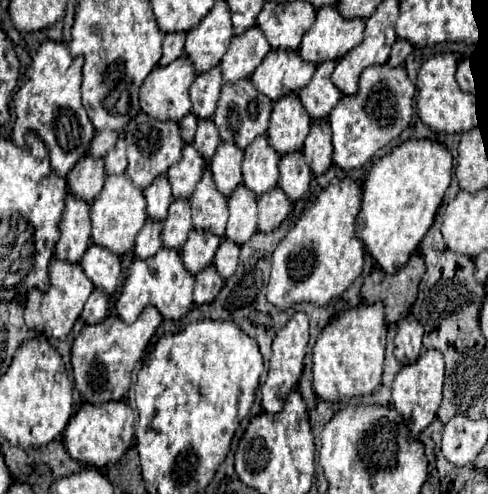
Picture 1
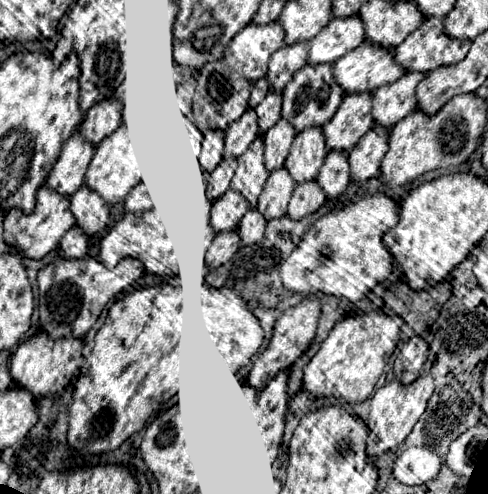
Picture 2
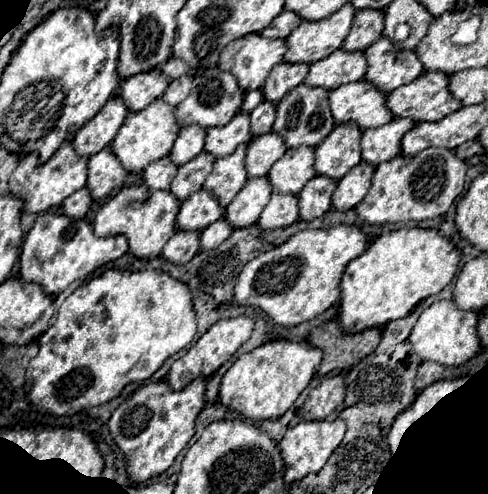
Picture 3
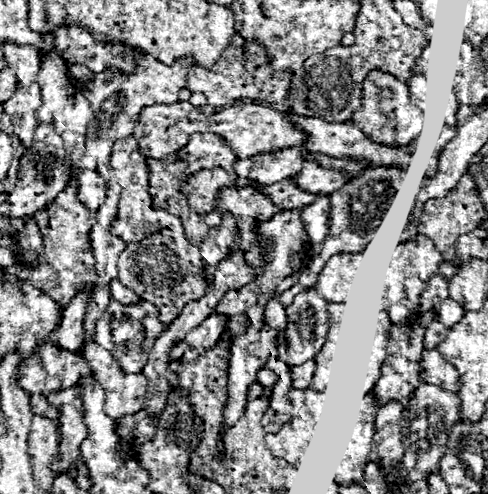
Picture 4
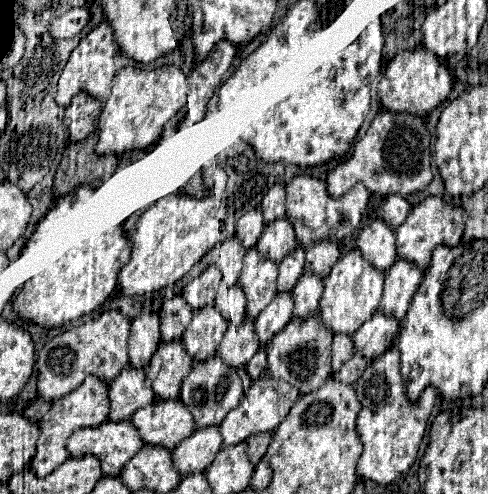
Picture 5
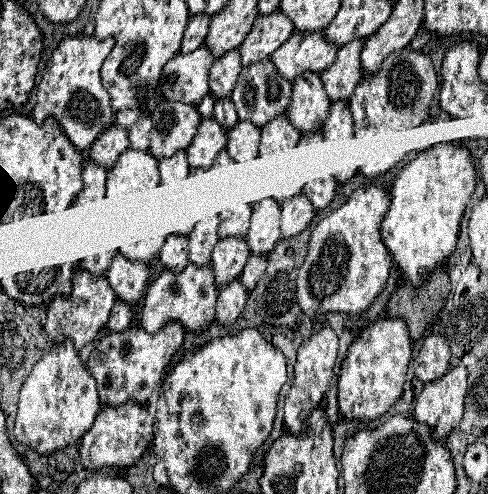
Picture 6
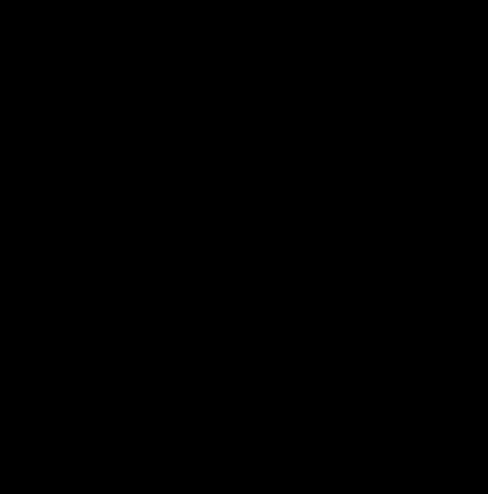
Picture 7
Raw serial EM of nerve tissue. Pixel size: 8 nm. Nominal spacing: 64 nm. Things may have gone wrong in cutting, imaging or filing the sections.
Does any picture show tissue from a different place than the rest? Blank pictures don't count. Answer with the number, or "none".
4

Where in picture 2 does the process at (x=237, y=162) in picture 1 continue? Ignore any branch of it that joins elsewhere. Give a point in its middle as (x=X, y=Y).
(x=277, y=142)

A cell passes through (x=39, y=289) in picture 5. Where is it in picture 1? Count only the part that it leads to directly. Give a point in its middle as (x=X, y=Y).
(x=402, y=196)

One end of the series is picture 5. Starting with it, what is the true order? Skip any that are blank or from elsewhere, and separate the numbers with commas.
5, 2, 1, 3, 6

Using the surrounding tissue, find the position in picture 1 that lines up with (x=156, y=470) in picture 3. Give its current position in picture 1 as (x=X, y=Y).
(x=304, y=489)

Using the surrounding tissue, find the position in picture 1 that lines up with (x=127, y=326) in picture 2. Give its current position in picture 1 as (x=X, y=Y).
(x=160, y=378)

